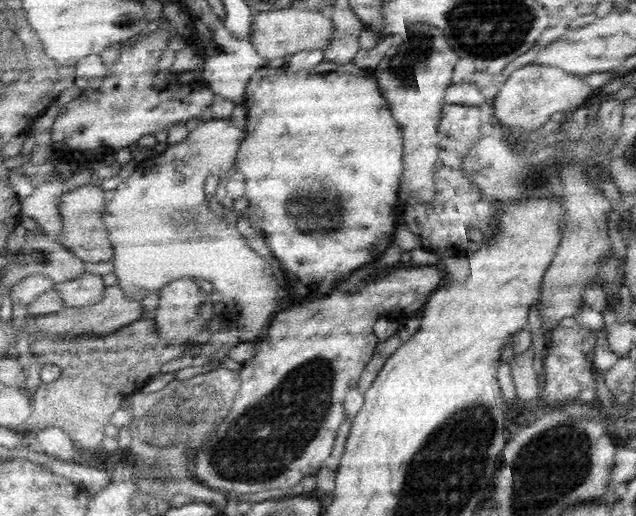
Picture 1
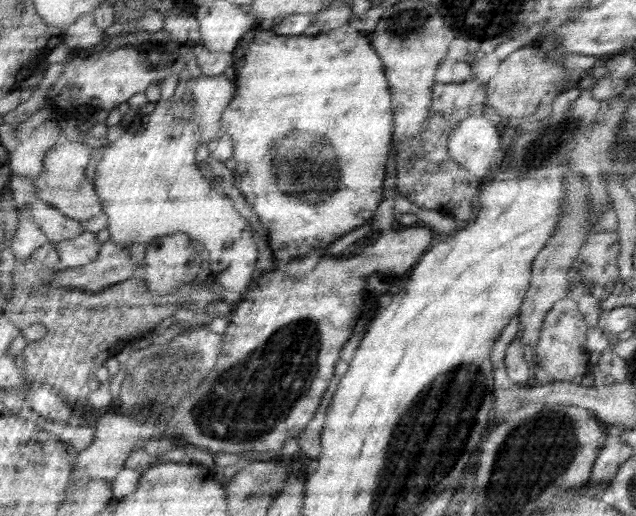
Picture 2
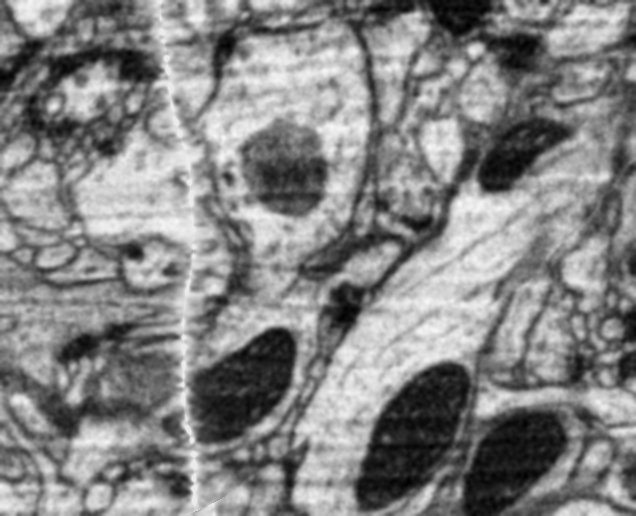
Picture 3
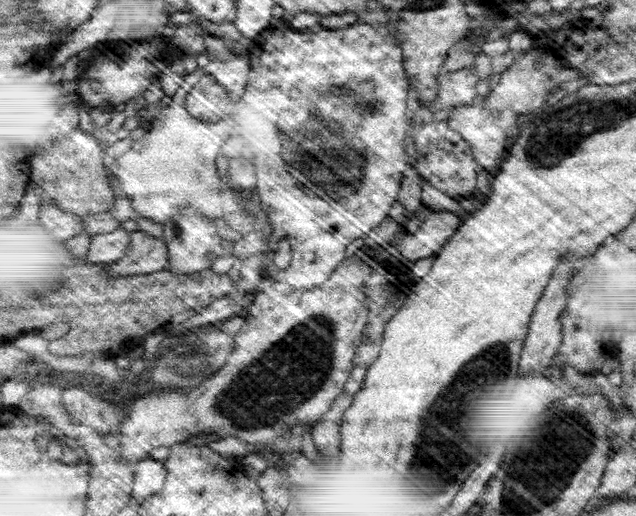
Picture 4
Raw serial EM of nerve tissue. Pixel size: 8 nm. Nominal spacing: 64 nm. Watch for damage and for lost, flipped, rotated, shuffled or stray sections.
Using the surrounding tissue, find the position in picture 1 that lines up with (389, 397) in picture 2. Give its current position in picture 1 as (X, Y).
(402, 434)

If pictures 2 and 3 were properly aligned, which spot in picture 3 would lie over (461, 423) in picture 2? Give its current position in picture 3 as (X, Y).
(443, 420)

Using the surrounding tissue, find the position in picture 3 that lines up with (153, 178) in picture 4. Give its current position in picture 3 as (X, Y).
(109, 201)

